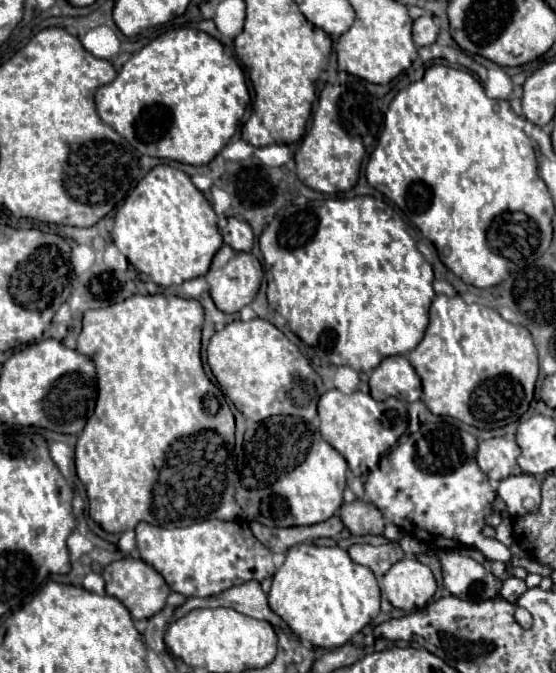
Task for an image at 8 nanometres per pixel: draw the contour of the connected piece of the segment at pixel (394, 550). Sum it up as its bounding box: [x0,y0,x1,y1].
[349,543,405,577]

